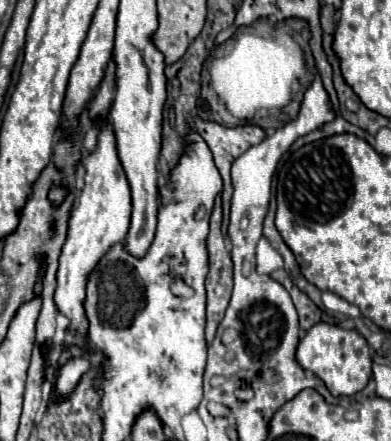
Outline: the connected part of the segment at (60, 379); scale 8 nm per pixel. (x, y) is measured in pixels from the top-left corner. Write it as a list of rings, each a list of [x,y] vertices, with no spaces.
[[[76,356],[72,360],[68,360],[62,368],[56,370],[56,394],[70,394],[74,390],[74,386],[78,384],[80,376],[90,368],[88,358]]]

